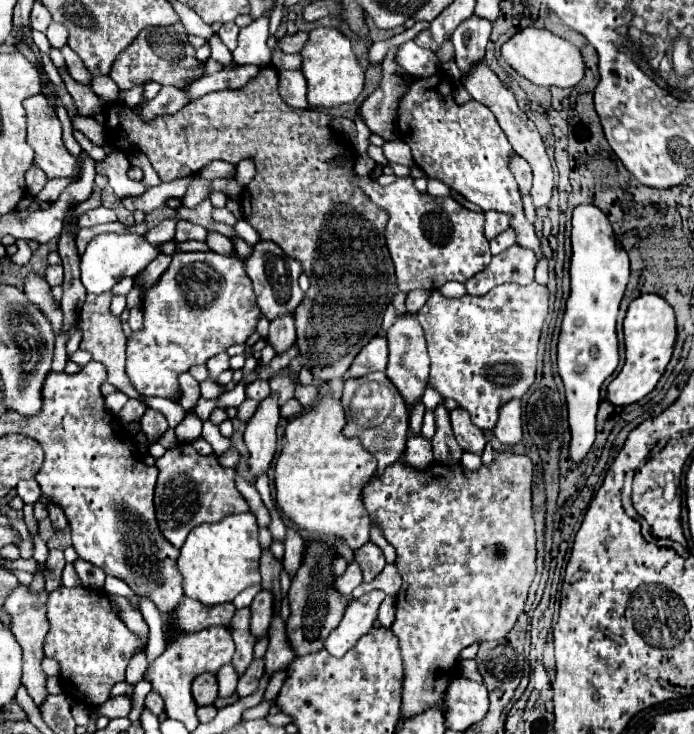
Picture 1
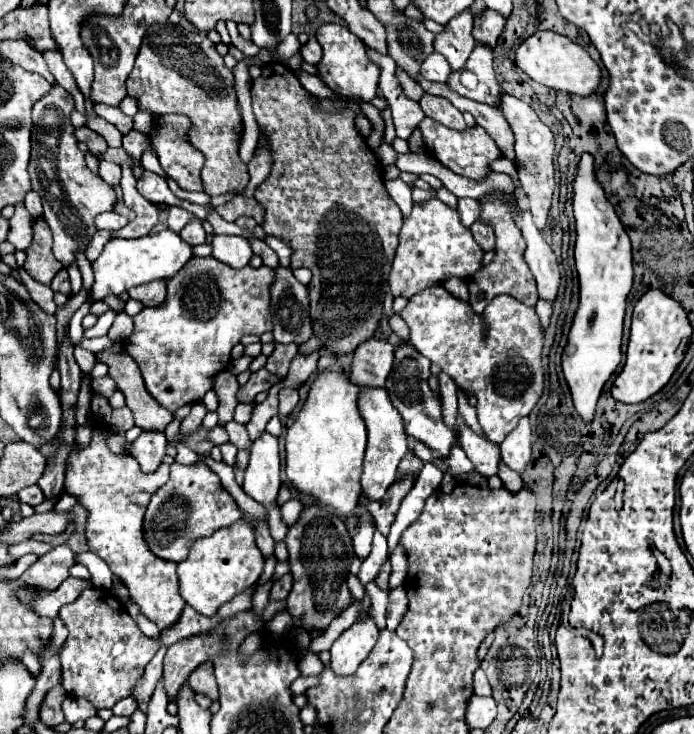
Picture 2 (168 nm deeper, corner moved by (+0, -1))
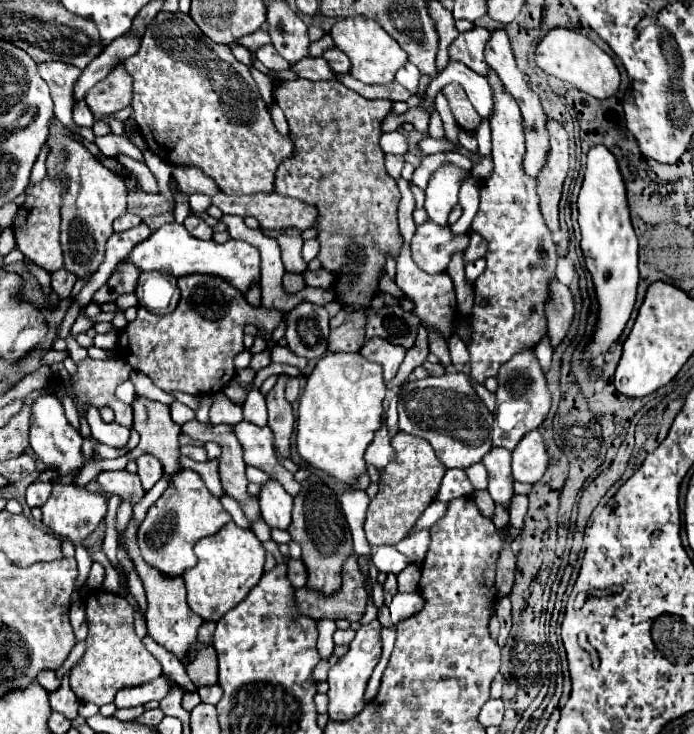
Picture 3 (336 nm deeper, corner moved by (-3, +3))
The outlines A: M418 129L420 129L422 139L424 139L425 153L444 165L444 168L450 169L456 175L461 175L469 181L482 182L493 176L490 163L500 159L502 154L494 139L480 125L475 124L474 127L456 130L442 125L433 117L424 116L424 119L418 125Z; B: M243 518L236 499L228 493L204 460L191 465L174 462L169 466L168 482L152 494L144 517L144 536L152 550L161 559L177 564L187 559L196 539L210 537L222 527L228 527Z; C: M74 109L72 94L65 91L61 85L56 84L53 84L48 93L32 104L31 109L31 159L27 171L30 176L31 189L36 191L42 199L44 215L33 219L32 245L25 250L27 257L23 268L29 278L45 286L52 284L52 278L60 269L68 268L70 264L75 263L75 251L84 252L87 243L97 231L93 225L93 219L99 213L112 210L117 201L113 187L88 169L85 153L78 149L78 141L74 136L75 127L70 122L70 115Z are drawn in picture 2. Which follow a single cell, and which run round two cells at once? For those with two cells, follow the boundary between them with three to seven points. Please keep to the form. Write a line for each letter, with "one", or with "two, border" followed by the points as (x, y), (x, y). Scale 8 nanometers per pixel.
A: one
B: one
C: two, border (42, 217), (51, 232), (51, 252), (64, 267)

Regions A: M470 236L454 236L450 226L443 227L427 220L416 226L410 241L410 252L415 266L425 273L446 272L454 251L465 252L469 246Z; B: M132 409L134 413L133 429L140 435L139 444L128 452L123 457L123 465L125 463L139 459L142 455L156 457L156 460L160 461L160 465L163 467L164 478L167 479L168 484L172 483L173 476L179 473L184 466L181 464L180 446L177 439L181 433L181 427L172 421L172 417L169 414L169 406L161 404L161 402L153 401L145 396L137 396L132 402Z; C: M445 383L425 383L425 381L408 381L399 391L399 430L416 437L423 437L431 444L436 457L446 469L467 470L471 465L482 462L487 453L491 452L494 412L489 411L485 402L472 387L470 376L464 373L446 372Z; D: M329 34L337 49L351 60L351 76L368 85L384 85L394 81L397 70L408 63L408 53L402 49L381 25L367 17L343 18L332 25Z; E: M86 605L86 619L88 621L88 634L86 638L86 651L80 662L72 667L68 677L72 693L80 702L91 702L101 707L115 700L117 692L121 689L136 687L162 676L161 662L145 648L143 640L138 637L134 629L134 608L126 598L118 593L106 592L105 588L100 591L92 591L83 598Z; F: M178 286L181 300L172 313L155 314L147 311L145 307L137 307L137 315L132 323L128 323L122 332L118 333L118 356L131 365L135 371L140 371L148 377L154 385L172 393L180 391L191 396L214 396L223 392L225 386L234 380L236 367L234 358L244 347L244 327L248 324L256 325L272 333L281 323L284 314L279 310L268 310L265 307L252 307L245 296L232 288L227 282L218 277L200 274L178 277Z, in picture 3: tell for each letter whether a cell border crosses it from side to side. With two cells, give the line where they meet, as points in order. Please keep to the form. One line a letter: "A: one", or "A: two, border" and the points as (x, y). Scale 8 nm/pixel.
A: one
B: one
C: one
D: one
E: one
F: one

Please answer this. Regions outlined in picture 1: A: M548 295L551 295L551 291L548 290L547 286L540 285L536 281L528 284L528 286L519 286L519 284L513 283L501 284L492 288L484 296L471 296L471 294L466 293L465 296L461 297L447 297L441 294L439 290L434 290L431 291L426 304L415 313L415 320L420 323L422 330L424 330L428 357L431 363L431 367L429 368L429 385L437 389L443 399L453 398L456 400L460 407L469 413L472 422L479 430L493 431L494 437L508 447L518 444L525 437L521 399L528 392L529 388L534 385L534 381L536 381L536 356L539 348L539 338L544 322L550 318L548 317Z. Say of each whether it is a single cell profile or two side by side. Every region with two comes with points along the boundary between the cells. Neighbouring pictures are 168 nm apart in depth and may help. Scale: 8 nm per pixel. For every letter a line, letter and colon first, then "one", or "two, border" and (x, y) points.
A: two, border (520, 399), (510, 399), (499, 410), (497, 420), (492, 428), (493, 430)

